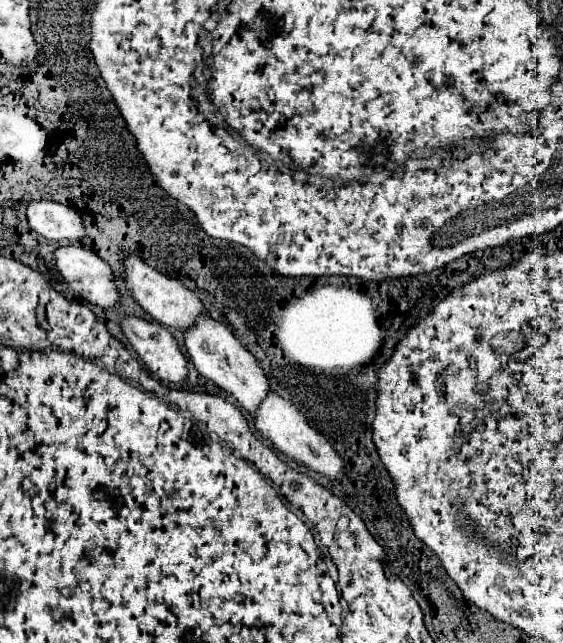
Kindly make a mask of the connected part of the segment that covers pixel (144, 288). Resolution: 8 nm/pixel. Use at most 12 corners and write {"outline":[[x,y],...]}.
{"outline":[[130,252],[126,286],[160,324],[188,330],[200,298]]}

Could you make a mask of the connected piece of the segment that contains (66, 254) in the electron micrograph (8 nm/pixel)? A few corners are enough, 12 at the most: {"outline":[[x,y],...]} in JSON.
{"outline":[[80,246],[56,250],[66,284],[100,308],[122,296],[112,268]]}

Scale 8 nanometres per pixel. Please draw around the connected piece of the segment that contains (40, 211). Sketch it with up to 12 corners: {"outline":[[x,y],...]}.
{"outline":[[30,202],[30,228],[64,244],[86,242],[84,222],[70,206]]}

